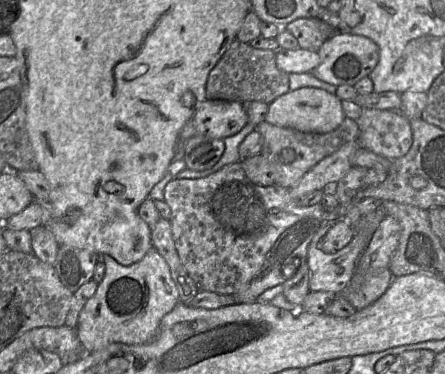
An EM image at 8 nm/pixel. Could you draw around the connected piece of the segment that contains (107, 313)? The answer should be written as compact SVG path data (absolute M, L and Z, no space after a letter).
M154 248L150 249L140 261L129 266L119 264L110 255L99 256L99 260L105 263L105 275L98 283L95 294L82 308L75 328L84 351L91 353L112 343L127 345L148 343L156 336L163 317L179 302L178 290L167 262Z

